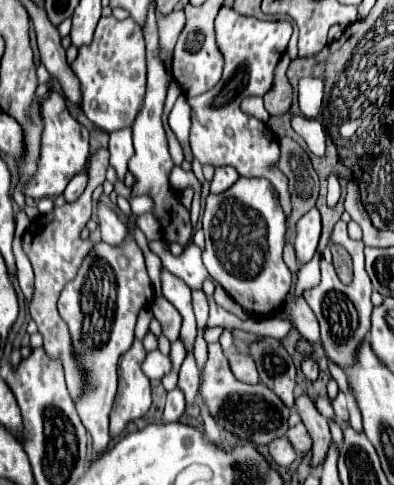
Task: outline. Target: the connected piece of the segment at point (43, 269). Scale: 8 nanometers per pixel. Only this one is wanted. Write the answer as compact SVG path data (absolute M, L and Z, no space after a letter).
M99 149L95 155L91 155L91 165L89 165L89 173L87 173L89 183L87 183L83 195L77 199L77 203L55 207L51 213L37 217L23 235L25 253L29 255L31 265L33 265L33 273L35 273L35 291L33 291L33 299L29 303L29 313L31 313L33 321L37 323L39 333L45 339L45 343L43 343L45 351L51 357L63 361L67 389L71 395L77 395L77 391L81 391L83 379L77 379L77 363L73 359L69 329L65 327L65 321L59 317L57 299L59 299L59 293L65 287L65 283L69 283L69 279L73 279L73 275L77 273L77 267L81 267L81 259L85 255L89 255L89 251L93 249L93 243L89 239L81 241L79 235L81 235L81 229L87 225L91 211L93 211L91 193L95 191L97 185L101 185L105 181L107 167L109 167L109 151Z

